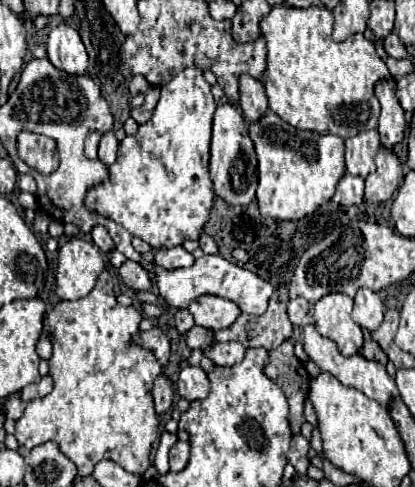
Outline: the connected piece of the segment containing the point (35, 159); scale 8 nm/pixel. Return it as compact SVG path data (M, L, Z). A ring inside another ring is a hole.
M20 134L18 138L20 158L40 174L52 174L58 166L58 148L56 140L38 134Z

